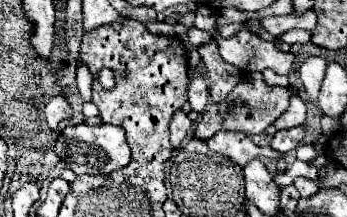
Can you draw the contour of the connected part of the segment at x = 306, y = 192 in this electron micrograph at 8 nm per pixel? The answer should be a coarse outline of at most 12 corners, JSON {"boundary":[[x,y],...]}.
{"boundary":[[295,177],[293,185],[301,197],[311,197],[319,191],[315,179]]}

